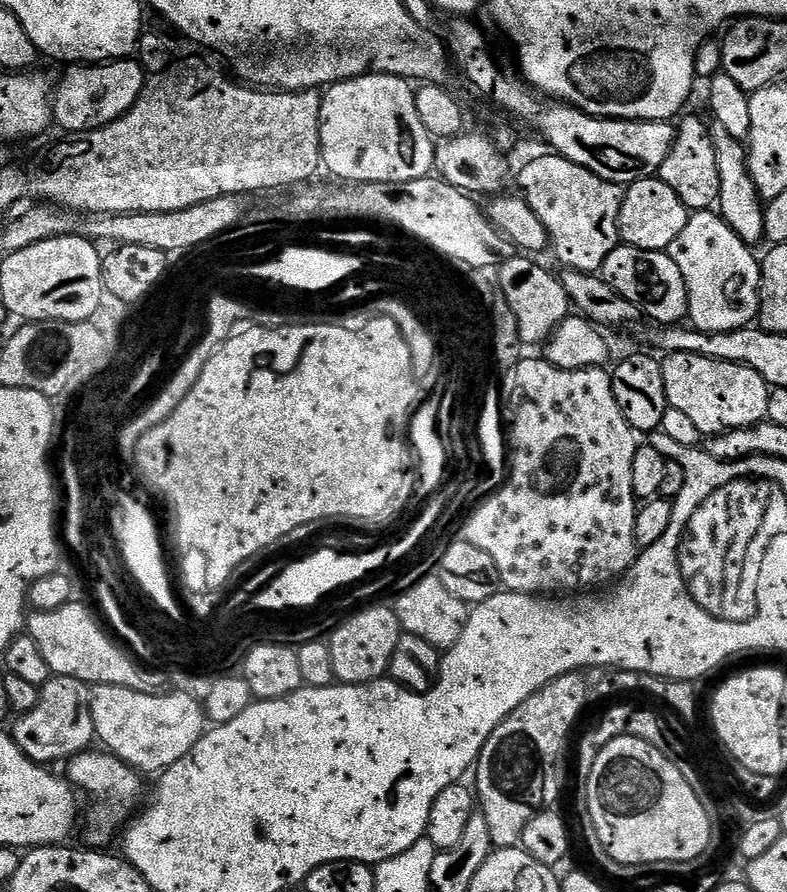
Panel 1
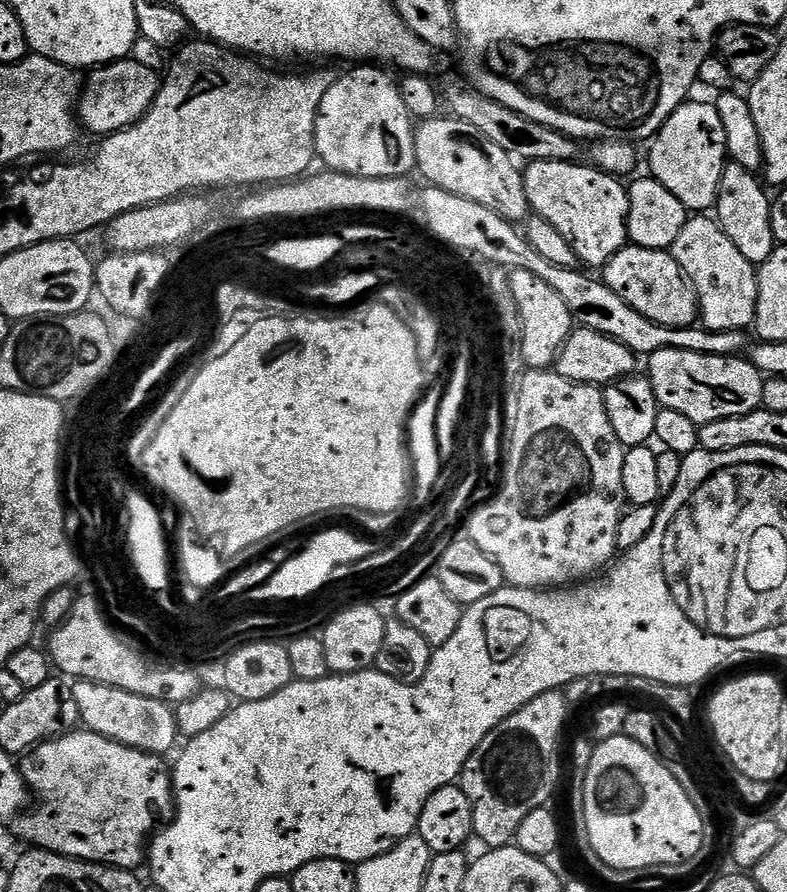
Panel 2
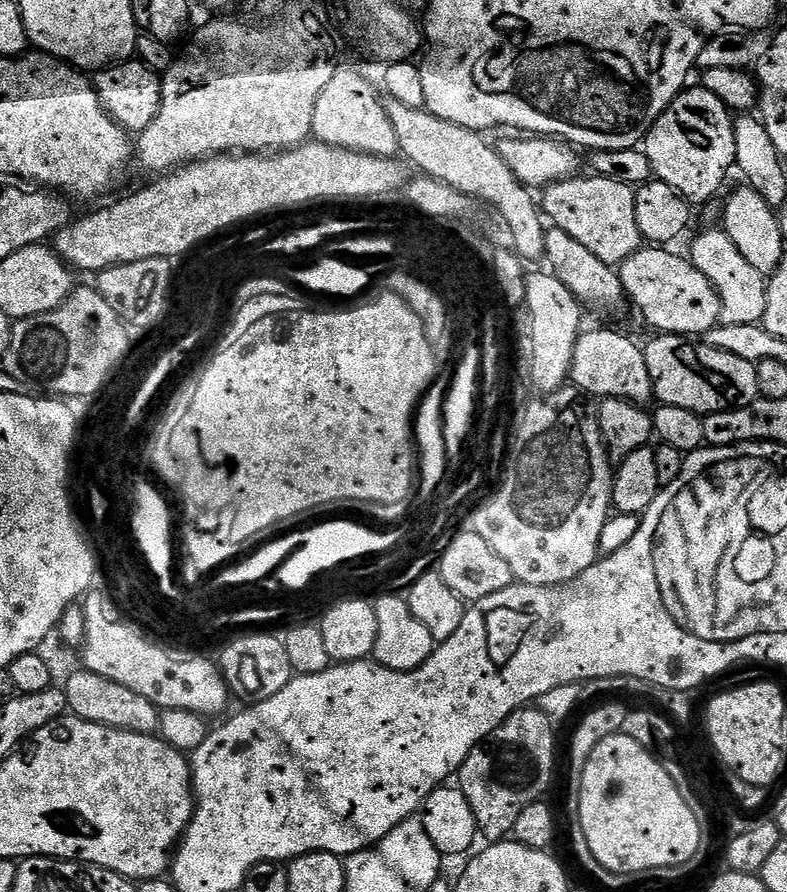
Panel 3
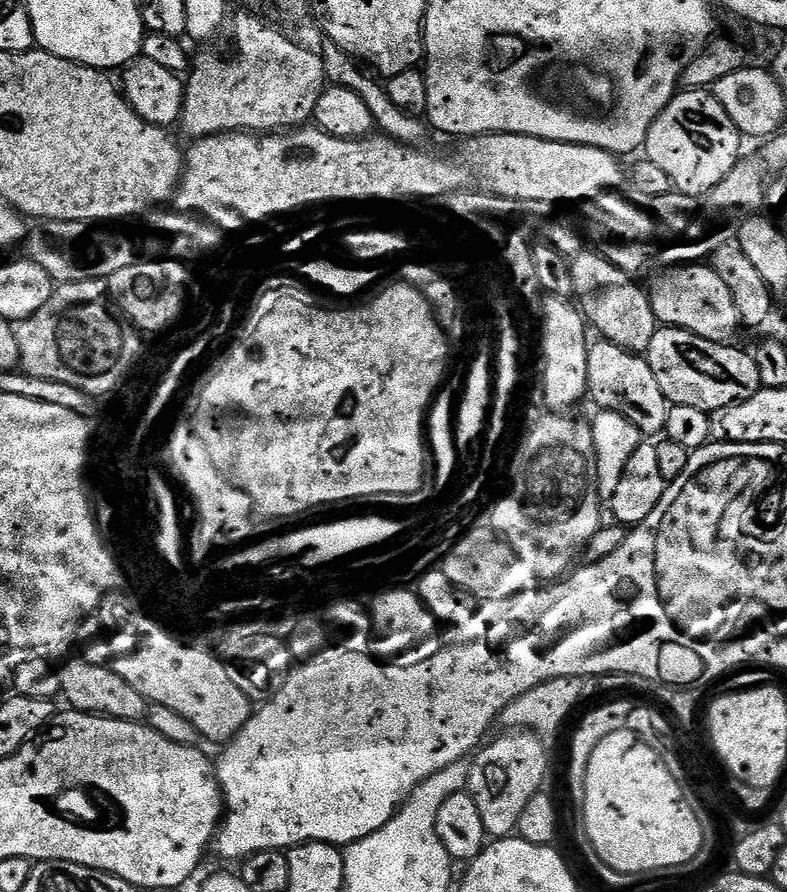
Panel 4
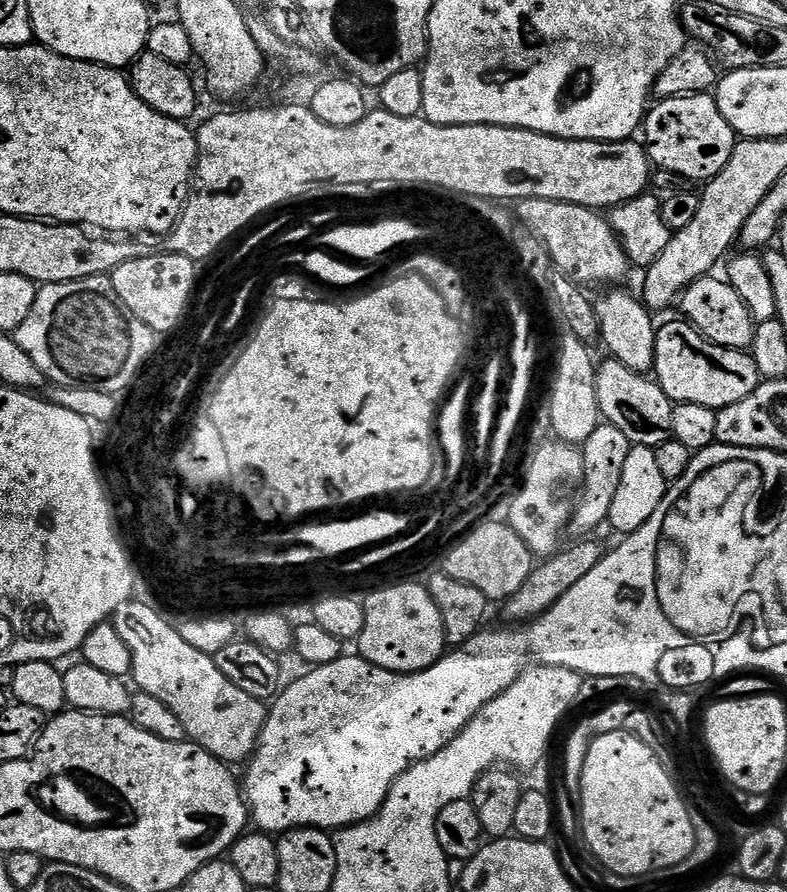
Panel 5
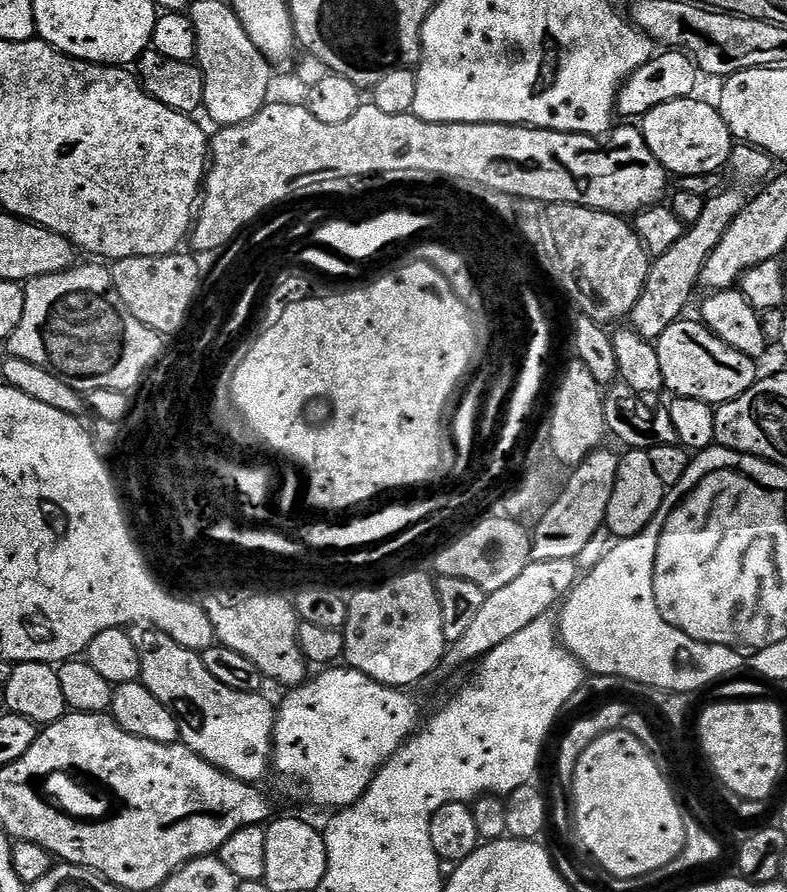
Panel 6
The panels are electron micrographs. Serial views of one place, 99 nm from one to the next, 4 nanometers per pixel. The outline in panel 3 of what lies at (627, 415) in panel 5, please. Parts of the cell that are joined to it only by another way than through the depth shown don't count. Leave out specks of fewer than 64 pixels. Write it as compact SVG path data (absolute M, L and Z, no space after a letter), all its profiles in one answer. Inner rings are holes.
M596 328L593 332L581 331L574 346L570 380L577 384L575 387L581 393L609 396L612 400L620 400L616 402L627 402L632 406L648 406L654 400L652 379L650 370L646 370L643 347L639 343L636 345L630 337L611 332L608 328Z

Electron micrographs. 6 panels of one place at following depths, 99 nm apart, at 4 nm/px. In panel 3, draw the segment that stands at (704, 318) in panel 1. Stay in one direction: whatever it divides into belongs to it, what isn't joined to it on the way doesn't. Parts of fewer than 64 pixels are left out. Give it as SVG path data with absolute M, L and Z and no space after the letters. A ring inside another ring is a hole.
M716 228L716 230L708 230L702 233L693 242L688 256L695 268L715 286L715 290L720 296L721 323L726 325L750 325L763 321L765 308L768 305L768 286L763 273L755 270L754 266L750 265L750 262L742 257L742 254L739 254L738 248L730 242L723 229Z

